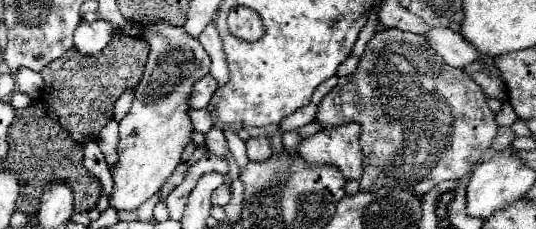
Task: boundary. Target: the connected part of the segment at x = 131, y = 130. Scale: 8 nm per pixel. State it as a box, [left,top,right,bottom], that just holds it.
[110,24,210,212]

